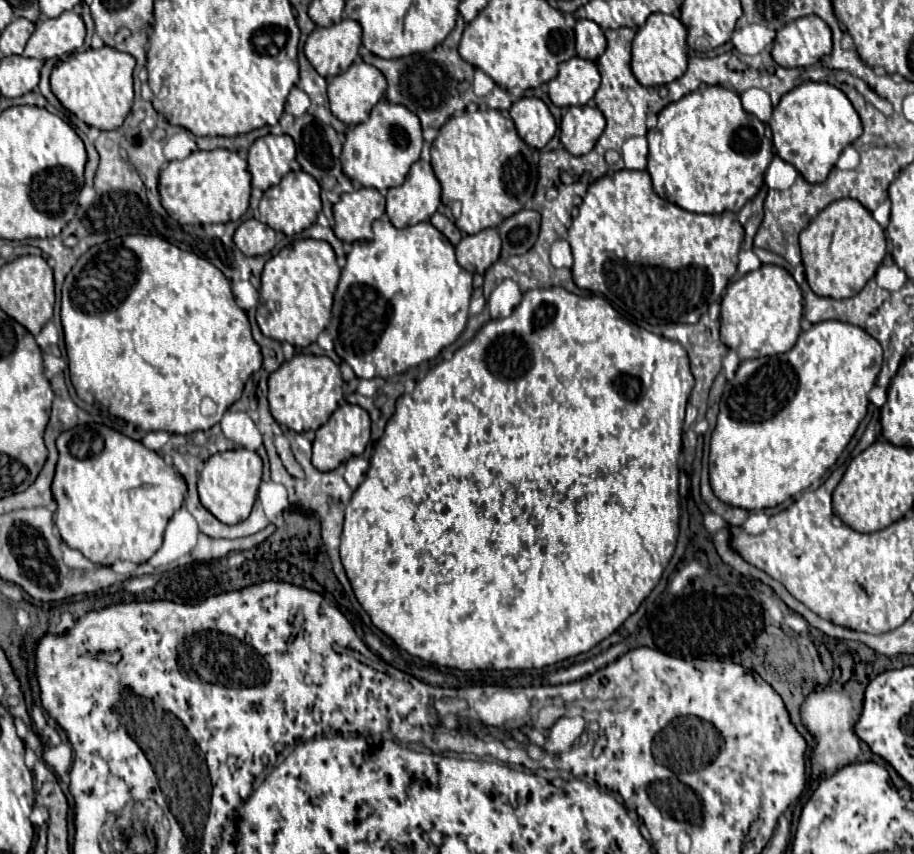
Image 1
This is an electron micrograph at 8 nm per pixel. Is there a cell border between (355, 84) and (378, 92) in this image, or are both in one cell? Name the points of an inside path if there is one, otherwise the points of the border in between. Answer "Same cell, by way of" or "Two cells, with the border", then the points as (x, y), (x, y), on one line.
Same cell, by way of (366, 92)

